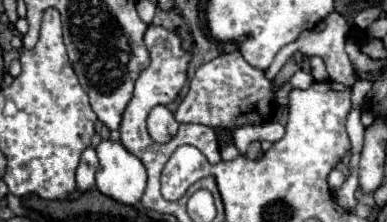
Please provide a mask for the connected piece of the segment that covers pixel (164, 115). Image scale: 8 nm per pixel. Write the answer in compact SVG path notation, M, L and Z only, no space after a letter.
M156 106L148 114L148 132L156 142L170 142L178 132L178 122L166 106Z

